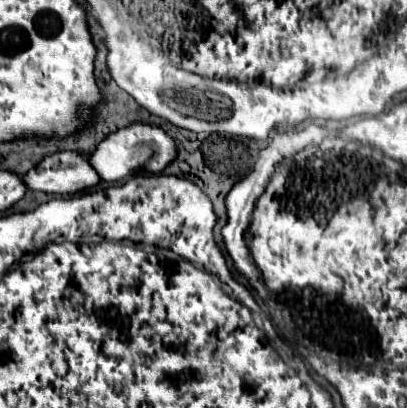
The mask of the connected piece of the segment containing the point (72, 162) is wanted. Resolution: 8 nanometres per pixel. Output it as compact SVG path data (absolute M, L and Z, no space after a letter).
M57 152L45 156L23 178L29 190L47 194L73 194L101 182L97 170L89 162L89 154L83 152Z

